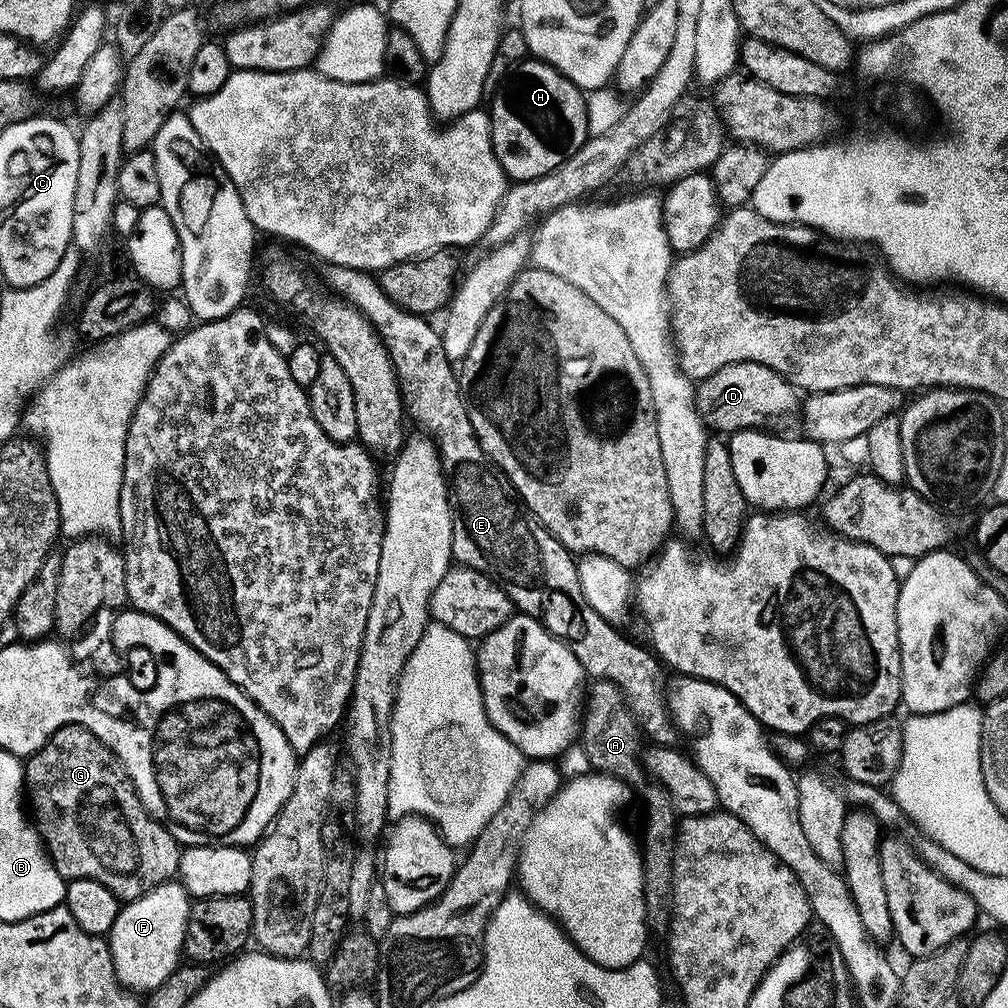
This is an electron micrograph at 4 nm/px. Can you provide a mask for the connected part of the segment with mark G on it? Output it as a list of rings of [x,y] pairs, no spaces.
[[[68,724],[48,737],[44,747],[39,752],[33,752],[31,756],[27,757],[24,779],[26,781],[27,799],[28,796],[32,799],[32,808],[36,811],[36,820],[34,816],[35,827],[39,831],[41,841],[48,855],[52,857],[52,862],[56,865],[59,872],[68,878],[84,877],[92,879],[94,882],[100,882],[102,886],[108,887],[120,902],[127,902],[137,900],[140,896],[145,896],[157,884],[169,883],[179,873],[182,845],[167,827],[163,828],[154,817],[148,816],[143,802],[136,797],[136,788],[132,785],[132,780],[128,777],[127,770],[120,765],[120,759],[121,757],[113,752],[108,745],[102,743],[91,730],[81,728],[78,724]]]

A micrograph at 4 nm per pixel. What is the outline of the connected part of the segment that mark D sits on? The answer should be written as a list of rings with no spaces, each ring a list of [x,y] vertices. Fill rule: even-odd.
[[[737,360],[735,364],[722,366],[722,370],[712,372],[706,379],[699,381],[695,389],[696,410],[701,414],[709,412],[712,415],[713,426],[720,432],[736,432],[739,428],[752,428],[755,424],[762,424],[767,419],[772,420],[775,416],[784,416],[787,412],[794,411],[795,408],[797,411],[801,404],[801,389],[791,384],[787,376],[774,371],[770,366],[749,360]]]

